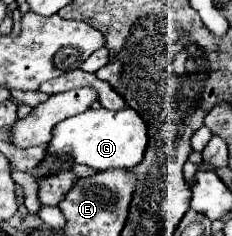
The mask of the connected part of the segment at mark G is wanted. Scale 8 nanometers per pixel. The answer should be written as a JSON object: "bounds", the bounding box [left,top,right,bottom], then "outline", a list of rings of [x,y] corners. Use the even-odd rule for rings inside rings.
{"bounds":[34,107,148,181],"outline":[[[100,107],[96,111],[88,109],[76,117],[68,117],[64,121],[60,121],[54,127],[52,139],[48,143],[46,159],[42,159],[42,165],[38,165],[34,169],[34,179],[40,181],[48,175],[70,171],[72,165],[76,165],[76,163],[84,163],[98,171],[130,169],[142,161],[146,143],[148,143],[146,123],[134,109],[130,109],[130,107],[122,109],[122,111],[108,111],[104,107]]]}

